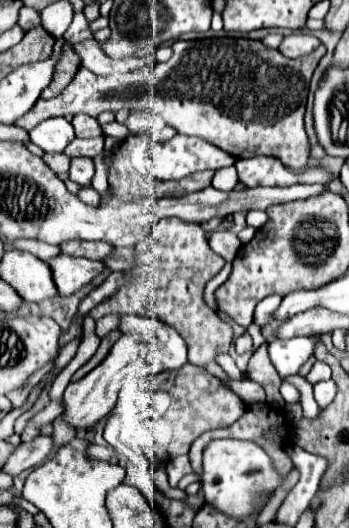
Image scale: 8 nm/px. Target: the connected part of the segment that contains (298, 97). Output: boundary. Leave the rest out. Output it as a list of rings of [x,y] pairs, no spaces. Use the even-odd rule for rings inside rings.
[[[226,36],[192,40],[192,42],[174,42],[172,50],[174,50],[174,54],[168,62],[156,64],[152,68],[144,66],[144,68],[128,72],[128,74],[96,76],[82,68],[58,96],[54,96],[50,100],[40,98],[26,112],[26,116],[16,120],[16,126],[24,128],[24,130],[32,130],[42,120],[54,118],[54,116],[68,116],[68,114],[98,116],[104,110],[118,112],[120,108],[150,110],[150,108],[154,108],[156,102],[164,102],[164,120],[168,126],[176,128],[180,134],[200,136],[236,158],[268,154],[268,156],[280,158],[282,164],[292,170],[306,168],[306,160],[310,156],[310,146],[308,146],[308,136],[304,130],[304,108],[306,108],[306,96],[308,96],[312,72],[318,66],[318,60],[326,54],[326,46],[320,44],[320,48],[316,48],[312,54],[300,56],[296,60],[280,56],[280,52],[266,48],[264,44],[260,44],[256,40],[226,38]]]

